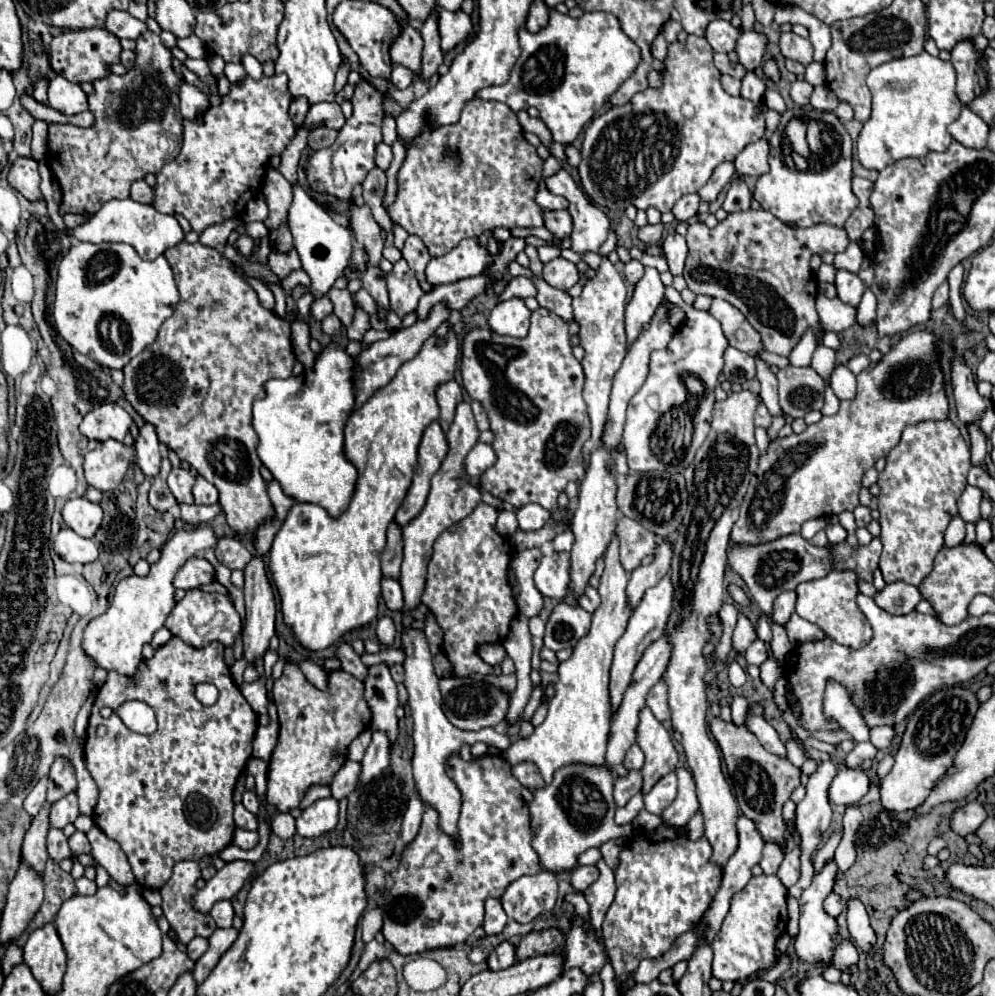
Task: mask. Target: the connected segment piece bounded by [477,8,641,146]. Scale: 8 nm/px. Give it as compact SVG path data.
M551 8L549 24L543 30L539 30L537 34L525 28L519 30L519 46L521 56L511 70L509 82L505 82L503 86L481 88L477 96L483 100L505 102L513 112L527 110L529 106L539 108L539 118L551 130L553 140L563 146L571 144L579 136L593 114L609 102L609 96L617 92L617 88L633 74L635 66L641 60L639 48L621 32L619 20L607 12L585 12L581 18L571 18L569 14L559 14L555 8Z

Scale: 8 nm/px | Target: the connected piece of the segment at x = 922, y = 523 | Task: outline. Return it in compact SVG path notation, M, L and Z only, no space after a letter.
M925 420L903 430L901 442L887 454L887 466L879 474L879 524L883 552L879 568L885 582L903 580L909 584L921 584L933 570L933 560L943 548L943 534L949 522L957 516L957 500L967 486L967 470L971 466L969 446L965 444L959 428L951 420Z

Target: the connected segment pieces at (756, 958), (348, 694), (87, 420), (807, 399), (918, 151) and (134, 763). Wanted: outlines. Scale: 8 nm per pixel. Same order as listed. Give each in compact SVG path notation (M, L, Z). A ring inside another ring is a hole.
M761 874L731 898L731 910L725 916L721 930L711 942L713 948L713 976L719 980L745 980L761 970L777 964L775 942L787 926L787 888L777 876Z
M287 662L283 676L271 688L279 710L279 742L269 760L267 800L279 812L297 808L305 792L315 786L329 786L333 776L347 760L349 744L369 728L371 710L365 704L361 680L343 670L333 670L327 676L327 690L317 690L299 670Z
M103 404L103 406L97 406L93 408L81 422L79 430L83 436L87 436L89 440L97 440L97 442L103 442L103 440L123 440L125 434L129 432L129 426L131 426L133 418L129 416L129 412L119 406L119 404Z
M787 366L777 372L779 404L785 416L803 418L811 410L823 408L823 378L811 368Z
M921 52L911 58L899 58L885 62L873 68L867 76L867 86L873 94L873 112L871 118L863 124L863 130L857 140L857 158L865 168L883 170L889 164L895 164L903 158L923 158L929 152L945 152L953 142L947 126L959 118L961 102L955 92L955 68L951 62L943 62L927 52Z
M171 638L167 644L155 650L155 656L151 660L143 660L139 664L139 670L133 680L135 684L131 684L131 678L111 672L109 680L97 690L93 702L93 716L89 718L87 726L85 764L99 786L99 800L93 810L95 824L127 854L137 884L147 890L159 890L169 880L175 862L199 860L201 856L221 852L231 844L235 832L233 790L239 780L239 774L243 772L251 756L251 740L257 730L257 714L233 682L229 666L223 660L223 644L219 644L217 640L211 642L207 648L191 648L183 640ZM201 682L217 686L217 704L203 706L195 698L195 686ZM125 700L143 700L153 708L157 716L157 730L153 734L143 736L129 730L115 712L109 718L101 716L103 706L115 710ZM99 724L107 726L107 734L103 738L95 734L95 728ZM191 792L201 792L217 809L217 820L209 832L197 832L185 820L183 804Z

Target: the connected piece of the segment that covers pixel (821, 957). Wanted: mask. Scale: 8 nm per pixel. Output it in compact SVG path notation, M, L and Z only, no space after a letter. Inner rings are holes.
M831 860L825 862L823 870L817 872L813 876L813 882L807 890L803 890L801 898L799 898L799 906L801 906L801 918L799 918L799 934L795 938L795 952L799 958L807 960L807 962L827 962L831 964L833 952L835 952L835 938L837 938L837 922L835 918L831 918L825 910L823 910L823 900L829 896L829 892L835 886L835 876L837 876L837 864Z

